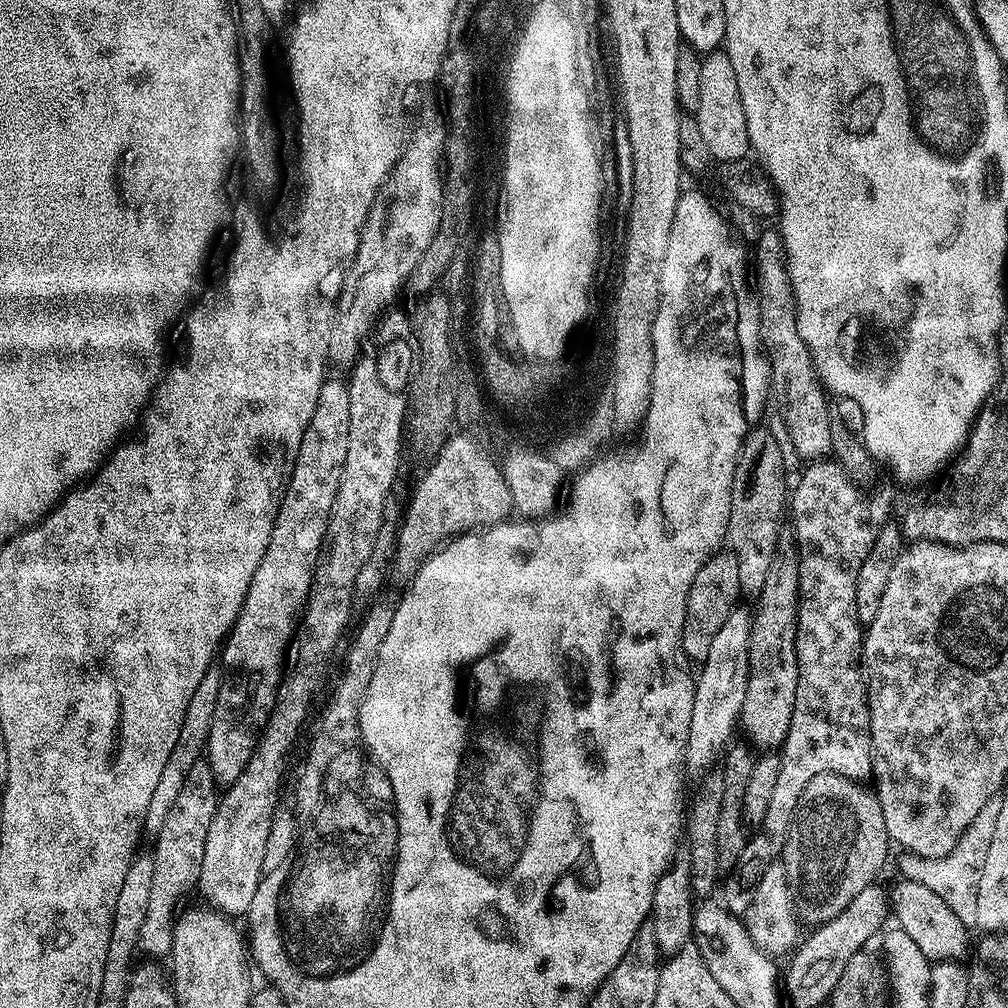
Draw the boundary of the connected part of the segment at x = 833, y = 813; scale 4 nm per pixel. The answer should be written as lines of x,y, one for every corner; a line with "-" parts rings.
820,772
800,791
798,806
786,834
786,846
782,863
786,870
786,882
792,895
793,909
801,921
808,926
819,926
830,922
860,891
866,890
877,879
876,875
888,860
890,833
886,818
882,818
882,806
875,791
864,789
863,783
839,776
833,772

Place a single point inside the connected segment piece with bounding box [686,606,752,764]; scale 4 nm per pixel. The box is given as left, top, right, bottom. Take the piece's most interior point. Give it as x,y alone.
721,683

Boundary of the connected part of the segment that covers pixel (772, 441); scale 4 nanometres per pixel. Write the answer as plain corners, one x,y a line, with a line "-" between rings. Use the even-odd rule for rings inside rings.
764,426
753,427
736,460
726,537
731,552
738,558
738,582
745,597
759,596
766,582
766,574
774,559
774,550
782,531
780,523
786,520
789,500
790,480
788,484
784,477
784,452
774,433
767,432

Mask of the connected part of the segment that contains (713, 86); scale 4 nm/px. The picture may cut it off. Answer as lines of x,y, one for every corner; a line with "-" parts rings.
709,52
702,59
702,94
694,109
699,133
706,142
711,159
716,162
743,160
750,152
750,134
746,134
746,110
742,110
742,94
738,94
738,78
727,52

